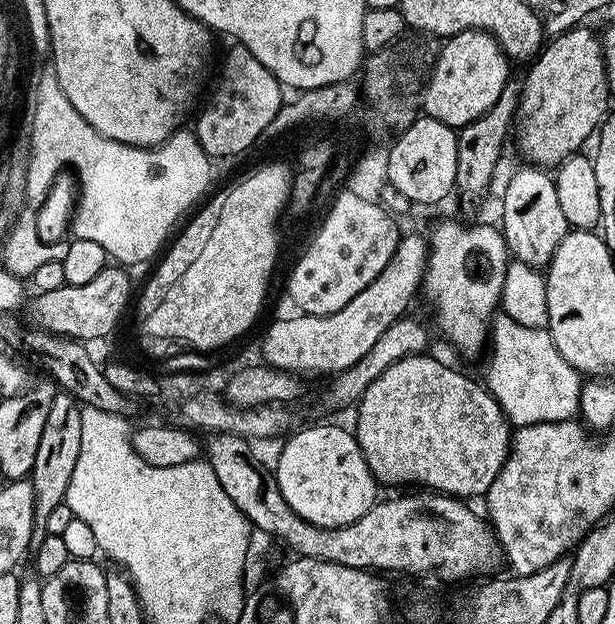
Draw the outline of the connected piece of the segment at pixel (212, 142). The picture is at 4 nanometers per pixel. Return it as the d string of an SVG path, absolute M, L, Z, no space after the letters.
M242 45L232 48L231 56L223 63L223 72L219 75L219 84L211 100L204 105L199 120L193 124L201 149L212 157L239 155L250 147L254 148L262 131L277 116L279 107L285 102L284 88L275 74L265 69L265 65L251 55L249 48Z

